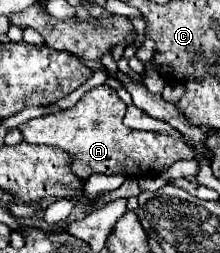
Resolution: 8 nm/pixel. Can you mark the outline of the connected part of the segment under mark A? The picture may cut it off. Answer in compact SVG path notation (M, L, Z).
M103 84L89 90L75 106L33 118L19 126L23 140L29 144L55 146L69 152L73 160L73 172L79 178L89 178L91 174L121 174L121 176L141 176L147 172L165 172L173 162L193 159L193 150L172 136L159 132L133 130L123 124L127 104L117 96L117 92Z

